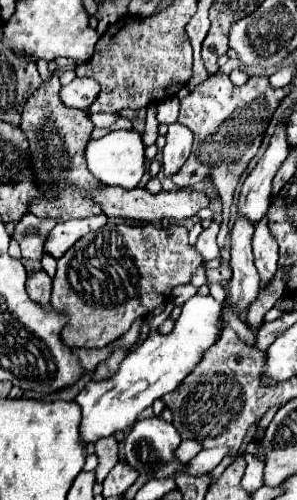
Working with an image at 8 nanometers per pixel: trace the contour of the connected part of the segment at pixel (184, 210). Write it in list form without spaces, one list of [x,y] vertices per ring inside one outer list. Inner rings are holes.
[[[105,187],[103,191],[99,191],[99,195],[95,195],[95,201],[101,203],[103,213],[107,217],[123,217],[123,219],[135,219],[135,221],[161,221],[161,219],[187,219],[197,215],[199,209],[209,205],[209,199],[205,197],[205,193],[195,191],[195,189],[179,189],[179,191],[161,191],[157,195],[149,193],[147,189],[123,189],[123,187]]]

